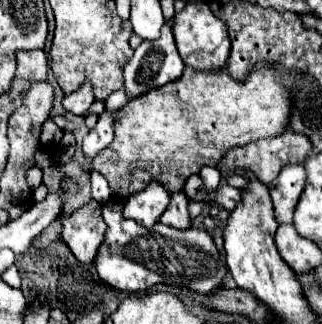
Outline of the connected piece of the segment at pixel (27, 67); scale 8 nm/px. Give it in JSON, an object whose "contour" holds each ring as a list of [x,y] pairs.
{"contour":[[[22,50],[18,52],[18,70],[16,74],[34,74],[36,80],[46,80],[46,54],[42,50]]]}

